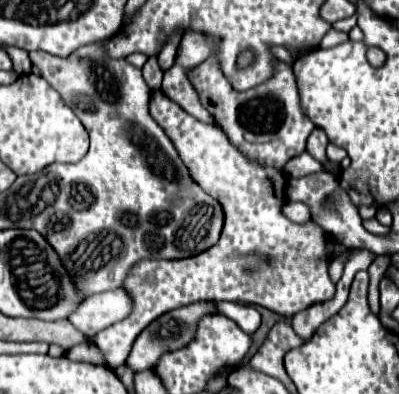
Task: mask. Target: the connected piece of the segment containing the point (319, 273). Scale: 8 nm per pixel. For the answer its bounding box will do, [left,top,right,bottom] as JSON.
[92,90,336,369]

